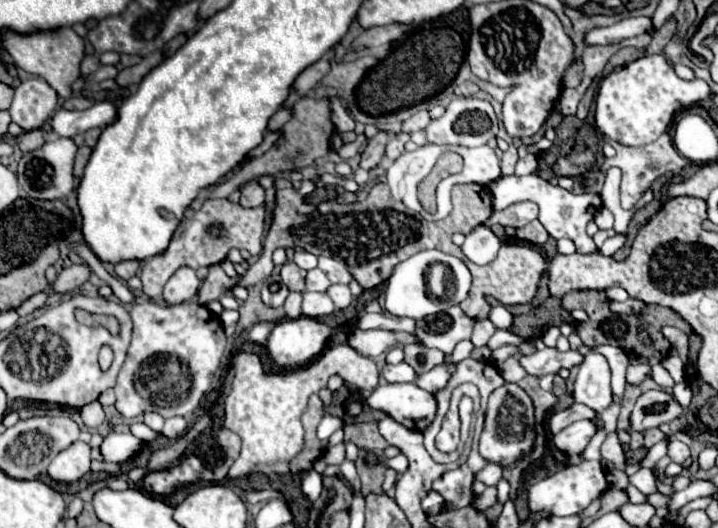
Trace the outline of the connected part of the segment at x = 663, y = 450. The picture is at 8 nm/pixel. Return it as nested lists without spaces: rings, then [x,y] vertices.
[[[666,435],[665,440],[655,444],[648,449],[648,453],[645,458],[640,462],[641,466],[653,467],[662,457],[667,455],[667,445],[670,440],[670,435]]]

